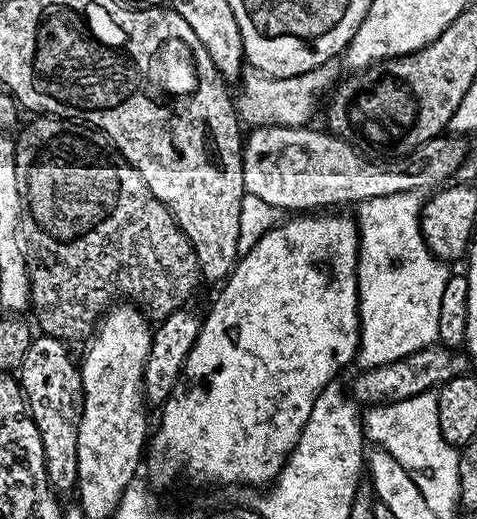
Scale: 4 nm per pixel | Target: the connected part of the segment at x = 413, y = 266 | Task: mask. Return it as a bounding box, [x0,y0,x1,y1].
[354,192,450,368]

